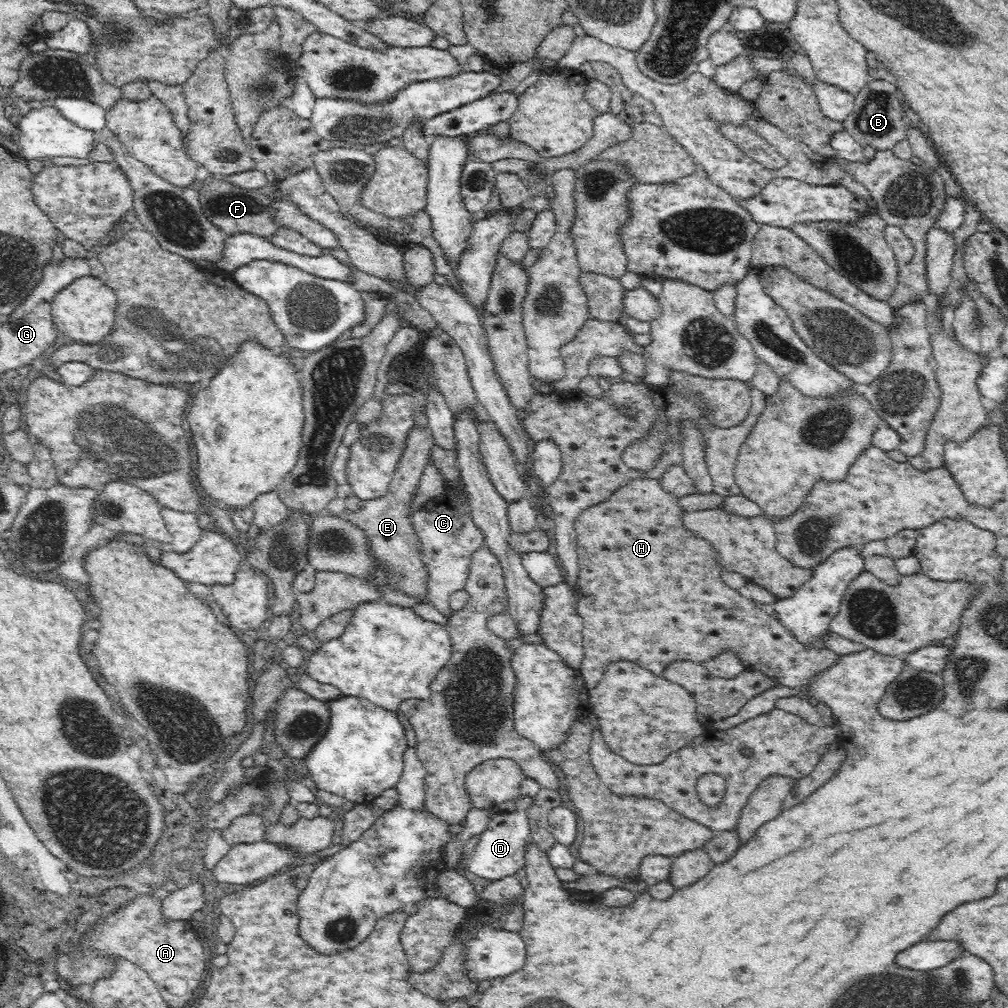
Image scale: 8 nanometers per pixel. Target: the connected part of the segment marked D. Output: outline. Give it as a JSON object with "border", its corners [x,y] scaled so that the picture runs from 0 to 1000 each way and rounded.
{"border":[[[515,791],[510,794],[514,804],[512,806],[489,805],[487,815],[476,828],[474,839],[462,853],[462,865],[472,867],[487,874],[499,872],[504,868],[511,869],[512,865],[521,858],[520,839],[529,835],[526,830],[526,815],[520,802],[528,798],[526,791]]]}

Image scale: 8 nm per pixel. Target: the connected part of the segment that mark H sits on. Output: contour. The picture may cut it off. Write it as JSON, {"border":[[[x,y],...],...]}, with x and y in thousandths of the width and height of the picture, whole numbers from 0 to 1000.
{"border":[[[626,476],[621,482],[609,487],[600,497],[583,503],[570,514],[569,525],[572,532],[572,543],[569,546],[572,548],[572,560],[575,563],[572,607],[578,615],[577,630],[580,645],[579,655],[574,666],[580,677],[580,683],[589,685],[595,679],[594,675],[597,673],[602,661],[607,657],[619,655],[631,657],[637,663],[656,671],[666,657],[683,654],[687,657],[698,659],[714,648],[726,645],[726,647],[733,648],[734,652],[740,656],[742,664],[754,666],[769,674],[770,678],[789,685],[802,681],[810,669],[815,668],[823,660],[831,657],[832,649],[817,641],[795,640],[793,636],[790,636],[789,631],[779,624],[773,616],[760,608],[755,601],[751,600],[750,596],[747,597],[746,592],[741,590],[739,585],[730,585],[730,582],[722,581],[722,578],[718,577],[716,573],[716,567],[719,563],[715,560],[714,552],[710,549],[710,544],[704,538],[701,538],[698,533],[692,533],[692,531],[679,523],[679,515],[676,513],[678,510],[679,505],[675,505],[674,495],[659,486],[655,478],[651,476]]]}

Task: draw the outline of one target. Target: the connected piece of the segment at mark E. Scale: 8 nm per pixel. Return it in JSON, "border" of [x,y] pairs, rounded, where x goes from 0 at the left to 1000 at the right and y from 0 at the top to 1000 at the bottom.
{"border":[[[410,425],[409,429],[405,431],[405,438],[403,438],[403,444],[399,449],[396,456],[395,466],[393,466],[393,472],[389,476],[389,480],[385,485],[385,488],[380,493],[373,495],[365,495],[360,497],[358,502],[353,507],[344,505],[341,510],[348,519],[351,519],[353,523],[361,527],[361,531],[366,537],[366,548],[371,553],[371,565],[367,567],[367,570],[363,573],[355,573],[355,571],[349,571],[349,569],[343,569],[341,567],[323,567],[321,565],[312,568],[313,570],[313,584],[305,588],[295,587],[294,606],[298,609],[298,617],[302,623],[307,626],[313,626],[315,620],[325,612],[338,608],[339,606],[352,605],[352,603],[358,598],[363,596],[381,596],[382,591],[380,587],[387,582],[387,584],[393,584],[397,588],[401,588],[407,592],[415,592],[415,594],[424,593],[424,577],[426,576],[426,567],[424,567],[424,562],[420,558],[421,541],[417,537],[417,533],[413,530],[412,524],[409,524],[409,518],[407,518],[407,512],[409,512],[409,504],[407,504],[408,498],[412,496],[418,473],[422,469],[424,461],[424,448],[427,448],[427,442],[431,439],[430,432],[427,427],[417,427],[417,425]]]}

